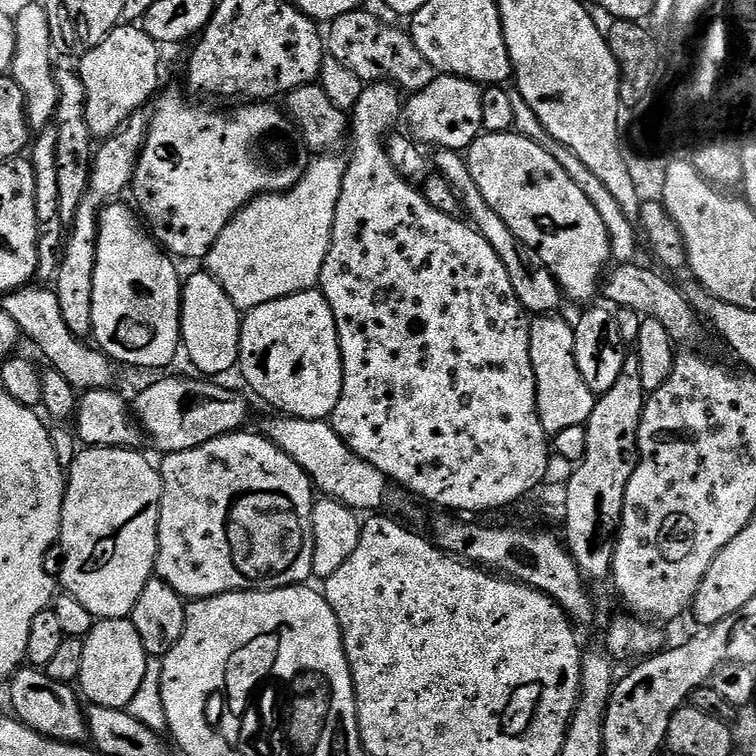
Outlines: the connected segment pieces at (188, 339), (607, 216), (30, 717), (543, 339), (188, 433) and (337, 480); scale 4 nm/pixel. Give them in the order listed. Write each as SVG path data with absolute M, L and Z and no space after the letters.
M200 270L192 277L185 279L182 284L180 298L180 338L182 341L183 355L188 355L188 360L197 368L197 373L208 378L220 378L223 372L228 372L237 367L240 362L240 321L242 313L240 309L230 302L230 294L222 290L218 283L207 270Z
M510 91L510 103L514 109L515 131L530 142L542 146L542 150L546 150L546 154L550 154L554 158L554 162L558 162L558 166L562 166L562 170L566 170L566 174L570 174L570 178L579 186L582 194L586 194L586 198L590 198L594 210L598 210L610 238L612 260L621 264L633 263L637 259L638 228L630 218L626 218L626 214L622 210L622 206L618 206L614 194L610 194L610 190L606 190L606 185L593 174L590 166L586 166L586 162L582 162L582 158L578 158L578 154L574 154L574 150L570 150L570 146L562 146L562 142L558 142L558 138L554 138L554 134L550 134L550 130L546 130L546 126L542 126L542 122L538 122L538 114L534 114L534 110L530 110L526 98L522 98L520 92Z
M25 666L12 676L11 688L11 711L26 727L33 728L38 734L48 736L51 740L61 740L67 744L84 744L89 739L86 708L73 685L54 682L47 671Z
M540 314L530 324L530 362L534 366L536 379L536 409L540 415L542 426L549 434L567 430L569 426L587 425L590 414L598 399L597 393L586 386L582 374L578 370L578 362L574 358L575 327L560 317L560 314Z
M168 376L144 388L134 400L134 416L143 435L161 448L161 453L194 450L214 438L241 431L248 420L248 400L240 392L223 388L208 378L187 380L184 376Z
M276 414L273 417L273 420L265 422L264 428L262 428L263 435L278 445L290 459L298 462L298 466L302 466L302 470L312 481L317 493L323 494L329 500L336 500L339 504L345 504L360 514L372 514L383 509L380 507L383 506L384 499L388 496L390 481L377 468L370 466L370 462L366 462L358 454L354 454L354 450L350 450L350 446L346 446L344 439L332 429L328 420L299 420L283 414Z

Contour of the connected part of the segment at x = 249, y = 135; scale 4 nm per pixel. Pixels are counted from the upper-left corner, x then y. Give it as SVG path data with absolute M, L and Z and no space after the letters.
M168 92L162 96L155 101L156 109L150 112L148 133L132 175L130 196L136 199L139 215L165 252L181 261L203 261L233 216L257 196L289 192L304 177L310 156L296 125L279 107L275 108L275 103L248 102L236 106L244 108L223 116L212 108L203 108L200 105L203 103L193 102L187 95Z

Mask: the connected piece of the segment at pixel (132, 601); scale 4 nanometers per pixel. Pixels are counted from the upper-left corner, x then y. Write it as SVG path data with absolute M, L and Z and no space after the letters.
M85 447L83 450L77 451L74 462L72 463L70 471L66 476L66 487L64 490L64 501L62 502L62 526L60 527L59 543L64 544L64 565L58 571L58 580L62 585L63 591L69 596L78 598L78 602L82 602L82 606L86 606L86 610L90 610L90 614L96 620L122 620L131 617L134 606L138 602L138 594L142 594L142 590L146 590L146 582L153 579L156 570L156 551L158 550L158 518L160 517L160 499L162 498L162 478L160 477L160 469L155 463L151 464L146 457L143 456L143 451L133 450L131 448L89 448Z

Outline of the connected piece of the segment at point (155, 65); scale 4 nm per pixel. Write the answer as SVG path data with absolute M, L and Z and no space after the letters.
M124 22L98 46L79 57L78 71L82 86L86 86L86 126L90 126L90 134L97 141L107 140L135 112L141 111L148 99L151 101L157 95L156 87L160 84L160 52L161 45L150 38L143 27Z

